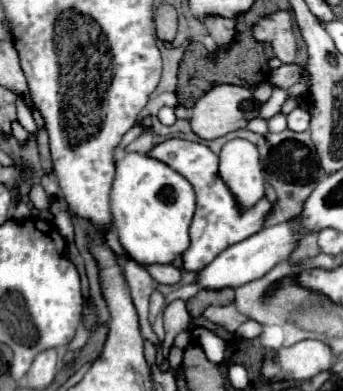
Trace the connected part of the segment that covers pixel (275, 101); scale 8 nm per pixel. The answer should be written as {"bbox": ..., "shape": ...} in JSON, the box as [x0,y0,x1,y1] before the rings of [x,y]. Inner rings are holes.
{"bbox":[260,88,286,118],"shape":[[[274,88],[270,100],[268,100],[266,104],[262,104],[262,108],[260,108],[260,116],[262,116],[262,118],[272,118],[276,112],[280,112],[284,100],[286,100],[286,92]]]}

